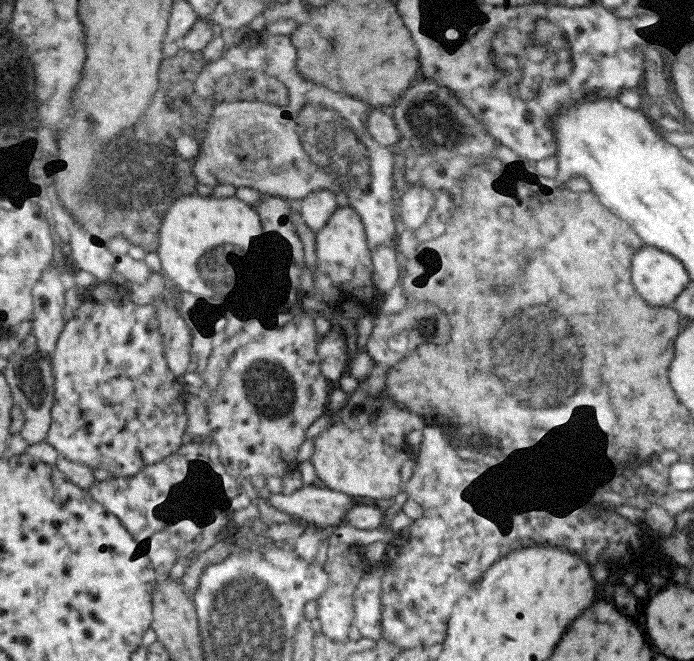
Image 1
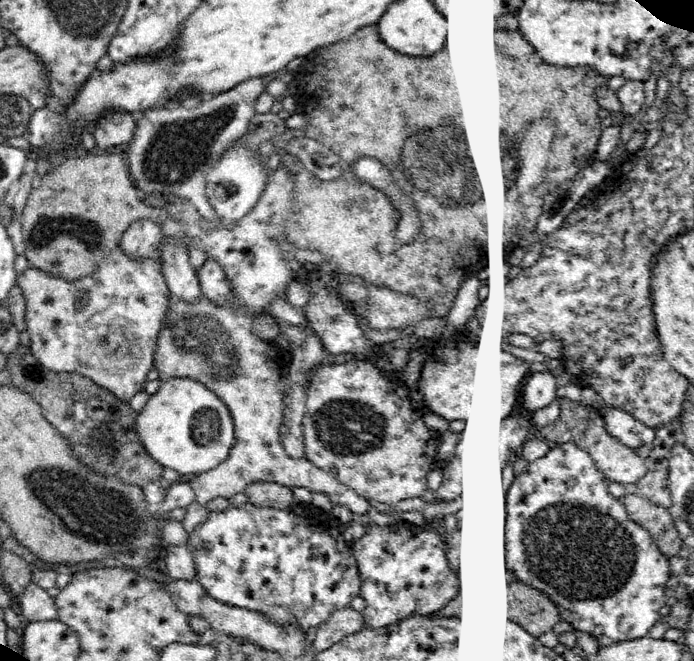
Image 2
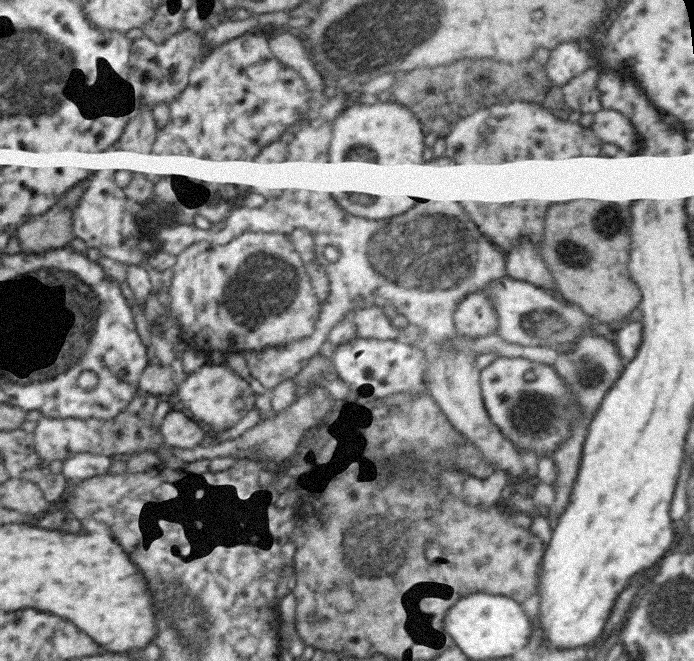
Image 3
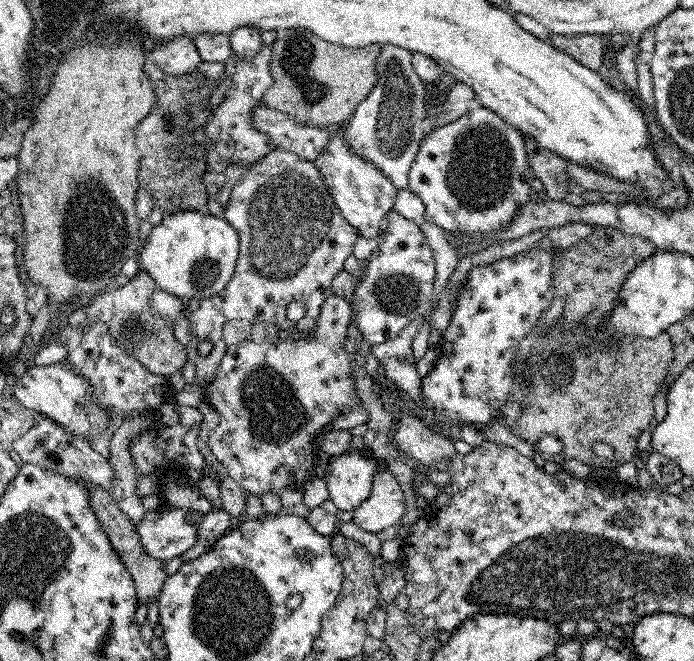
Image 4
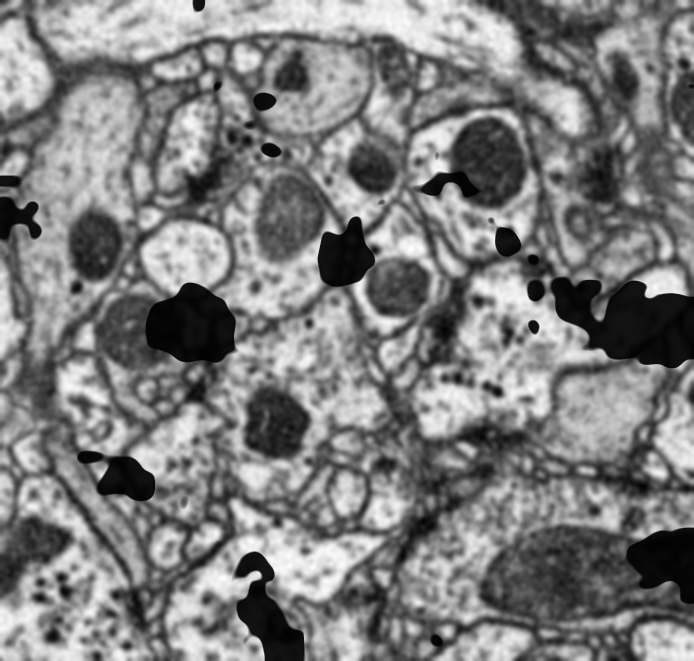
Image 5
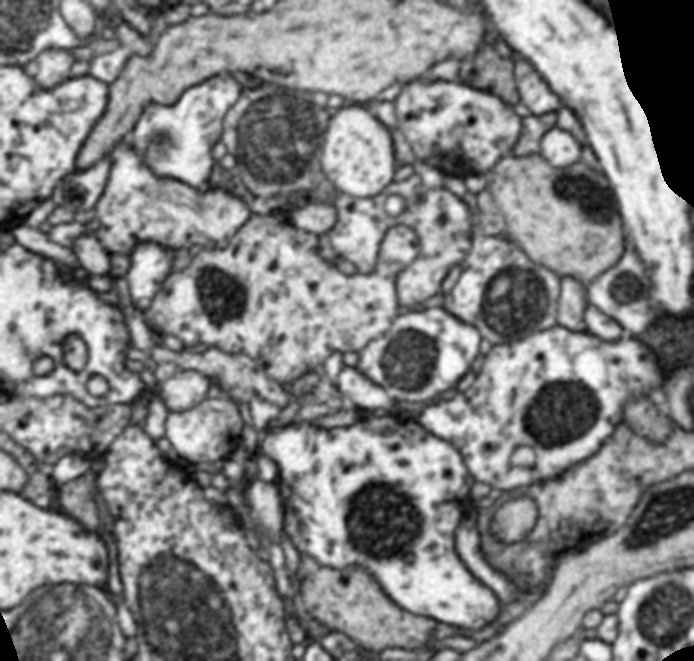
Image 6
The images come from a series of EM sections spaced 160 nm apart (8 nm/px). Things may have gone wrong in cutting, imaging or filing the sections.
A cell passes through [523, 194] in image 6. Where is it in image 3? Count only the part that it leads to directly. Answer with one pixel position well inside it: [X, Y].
[586, 250]

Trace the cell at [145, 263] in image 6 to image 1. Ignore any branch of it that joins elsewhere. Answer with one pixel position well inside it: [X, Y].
[248, 606]

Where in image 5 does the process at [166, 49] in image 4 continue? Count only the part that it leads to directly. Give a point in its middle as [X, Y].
[186, 67]

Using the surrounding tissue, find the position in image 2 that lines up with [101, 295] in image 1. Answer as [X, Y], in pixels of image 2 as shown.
[189, 538]

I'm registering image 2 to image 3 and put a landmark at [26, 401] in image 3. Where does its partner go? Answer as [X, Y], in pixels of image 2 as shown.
[626, 512]

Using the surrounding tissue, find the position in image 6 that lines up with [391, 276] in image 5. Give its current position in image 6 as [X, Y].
[413, 355]

